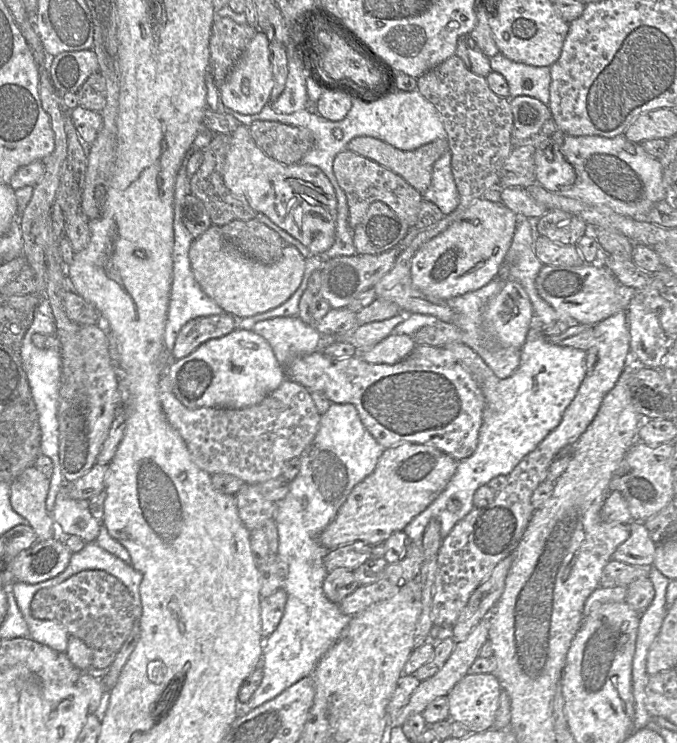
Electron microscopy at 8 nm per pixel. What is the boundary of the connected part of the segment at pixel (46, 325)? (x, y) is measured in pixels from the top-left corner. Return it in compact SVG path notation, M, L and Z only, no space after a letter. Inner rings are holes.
M43 299L36 307L33 321L24 335L21 346L22 366L26 373L31 394L36 405L39 425L41 429L40 453L49 457L53 464L53 472L50 478L49 490L46 498L46 508L49 513L52 512L56 496L62 486L64 486L64 477L59 461L59 422L58 405L59 389L61 383L61 344L56 336L56 327L52 317L47 311L47 304ZM35 334L44 335L45 348L40 349L34 345L32 338Z

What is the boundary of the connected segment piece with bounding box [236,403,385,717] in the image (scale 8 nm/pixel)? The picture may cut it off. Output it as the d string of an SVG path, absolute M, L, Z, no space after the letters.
M332 403L321 415L319 429L314 439L299 456L301 461L299 473L290 482L290 490L285 498L277 502L275 518L279 544L277 554L288 565L288 575L282 587L287 593L287 601L278 627L263 642L261 661L263 679L247 703L237 699L237 717L244 716L274 699L302 678L312 675L318 662L337 642L350 622L351 616L343 614L338 604L331 602L324 594L323 582L329 573L324 565L324 557L329 550L320 543L319 536L333 521L352 489L374 471L384 451L385 448L376 442L363 425L354 405Z

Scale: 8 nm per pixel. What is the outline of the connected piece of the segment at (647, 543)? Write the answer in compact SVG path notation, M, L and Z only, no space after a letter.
M640 521L629 523L630 534L612 555L613 559L631 565L652 565L656 544L652 541L646 526Z

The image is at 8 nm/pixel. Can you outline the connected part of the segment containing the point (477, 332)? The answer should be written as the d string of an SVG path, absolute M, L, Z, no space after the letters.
M496 276L487 285L478 290L455 296L447 300L447 303L455 312L454 323L462 331L462 343L472 348L499 379L506 379L511 376L520 364L520 349L499 345L494 336L485 327L484 322L484 310L488 300L492 296L498 294L505 283L506 282L498 280Z

